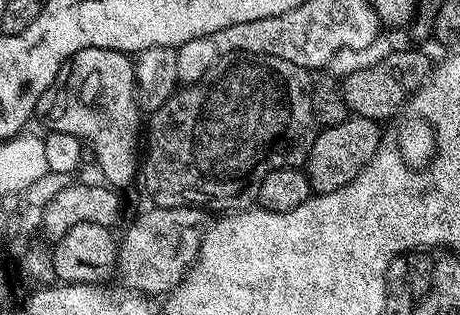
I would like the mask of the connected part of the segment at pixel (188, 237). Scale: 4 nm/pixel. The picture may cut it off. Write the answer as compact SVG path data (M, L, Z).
M150 207L150 212L145 212L125 232L125 237L120 237L117 250L116 275L121 275L121 280L126 284L126 289L137 294L144 294L150 298L164 297L181 284L181 280L189 271L196 259L199 246L205 237L207 227L206 213L199 208L158 208Z

